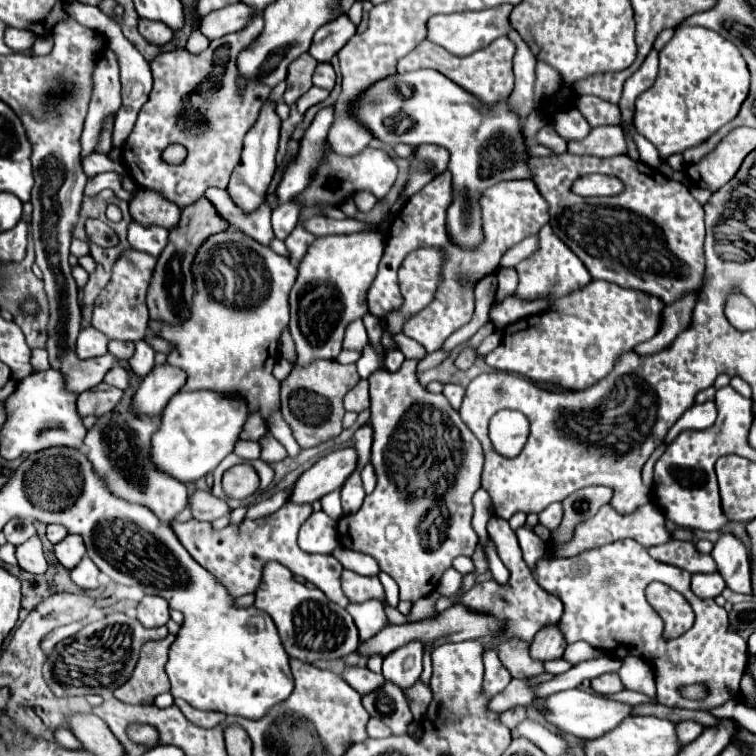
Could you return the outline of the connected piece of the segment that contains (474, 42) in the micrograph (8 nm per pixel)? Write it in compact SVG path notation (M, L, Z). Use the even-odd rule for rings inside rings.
M501 5L485 11L465 11L465 13L451 13L451 15L433 15L427 21L427 39L435 45L441 45L453 55L469 55L483 47L487 47L493 39L501 37L501 33L507 33L511 29L509 25L509 13L511 5Z

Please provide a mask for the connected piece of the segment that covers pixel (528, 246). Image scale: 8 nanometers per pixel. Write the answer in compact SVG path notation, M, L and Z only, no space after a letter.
M537 235L523 239L521 243L513 245L509 251L505 251L505 257L501 257L503 267L515 267L519 261L523 261L525 257L529 257L533 251L537 249Z

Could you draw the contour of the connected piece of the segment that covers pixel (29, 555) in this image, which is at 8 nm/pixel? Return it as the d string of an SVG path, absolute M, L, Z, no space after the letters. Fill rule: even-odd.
M33 535L33 539L27 539L23 545L17 547L17 561L19 561L19 567L29 573L47 571L47 561L45 561L45 555L41 549L39 535Z

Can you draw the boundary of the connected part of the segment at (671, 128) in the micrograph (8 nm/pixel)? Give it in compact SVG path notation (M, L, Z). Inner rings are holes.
M679 27L659 53L659 75L655 85L635 101L635 129L657 147L661 159L667 159L673 153L683 153L685 149L701 145L709 135L737 117L741 103L749 95L749 83L747 63L733 43L705 27Z

